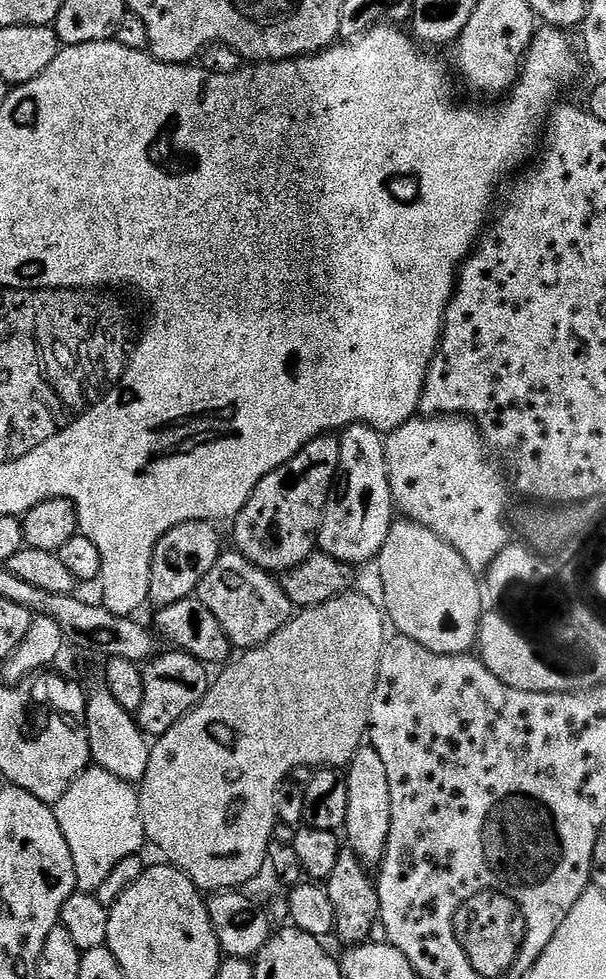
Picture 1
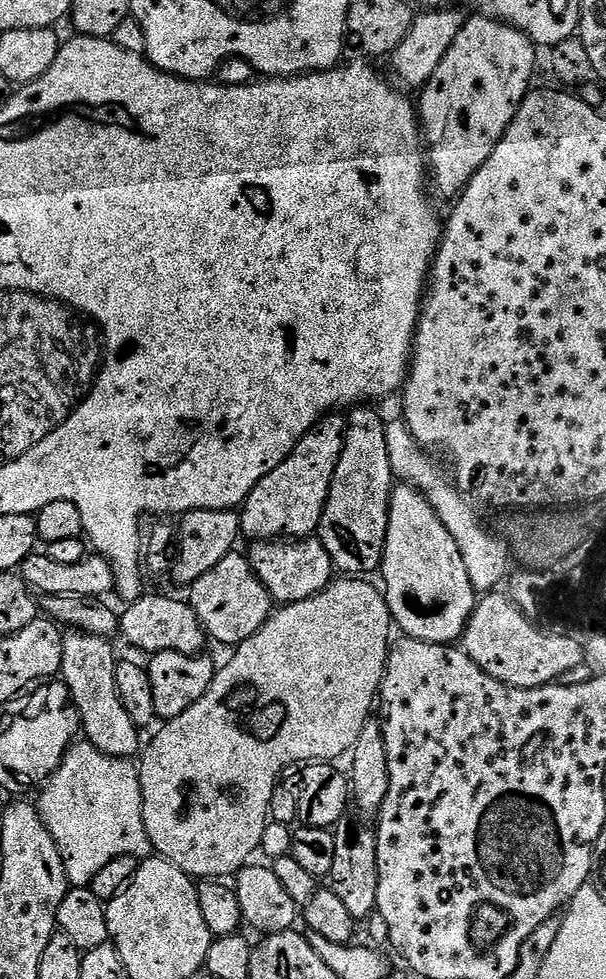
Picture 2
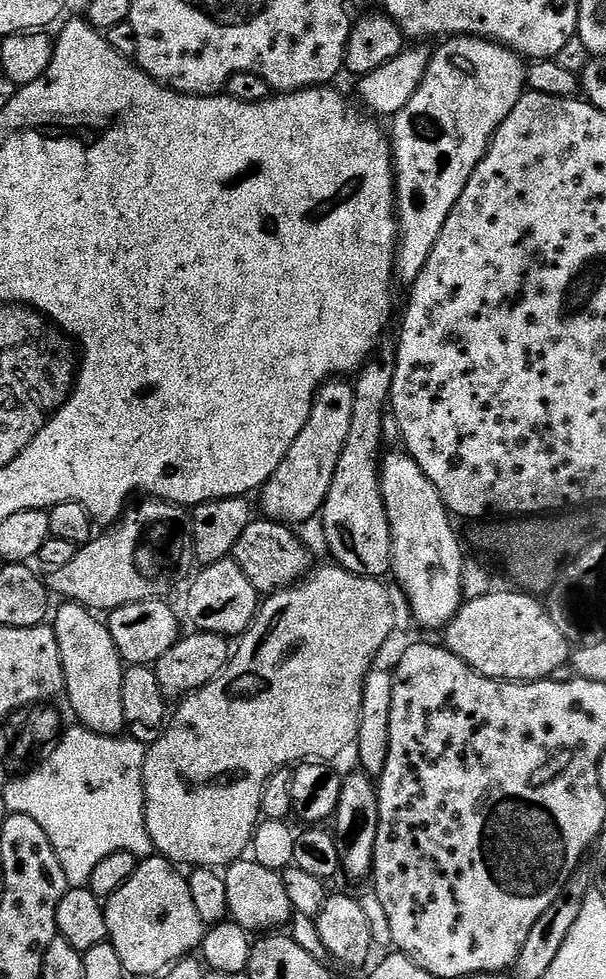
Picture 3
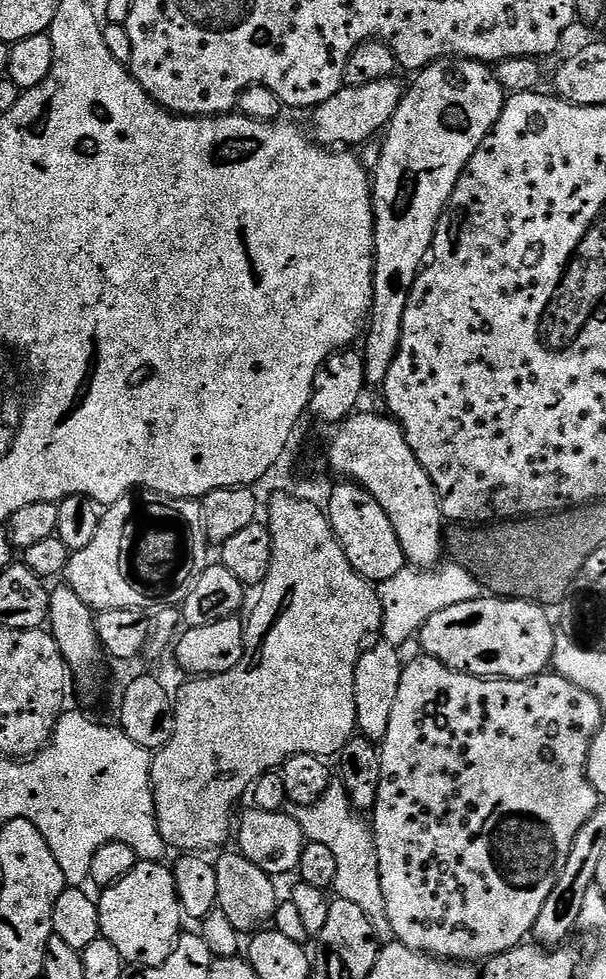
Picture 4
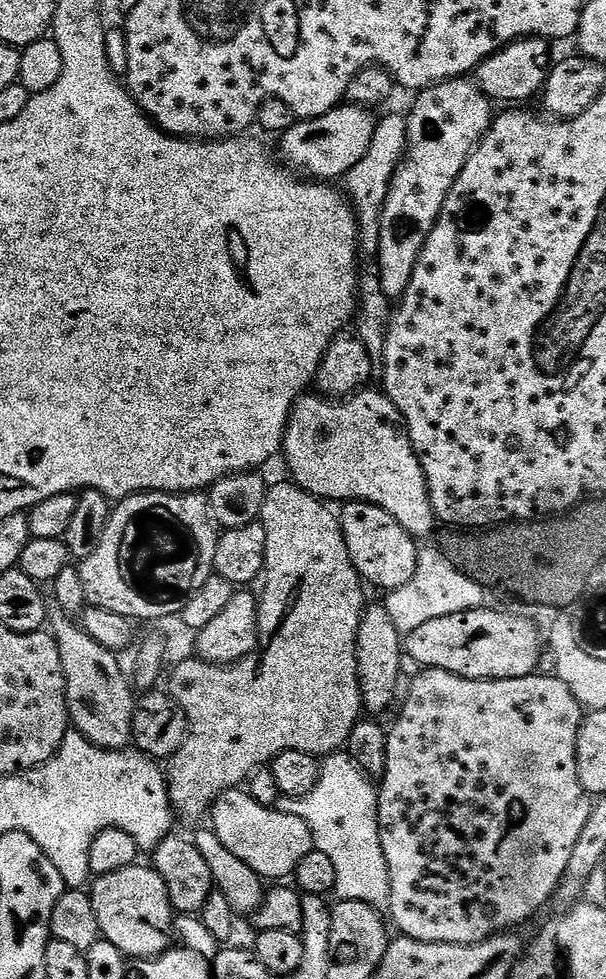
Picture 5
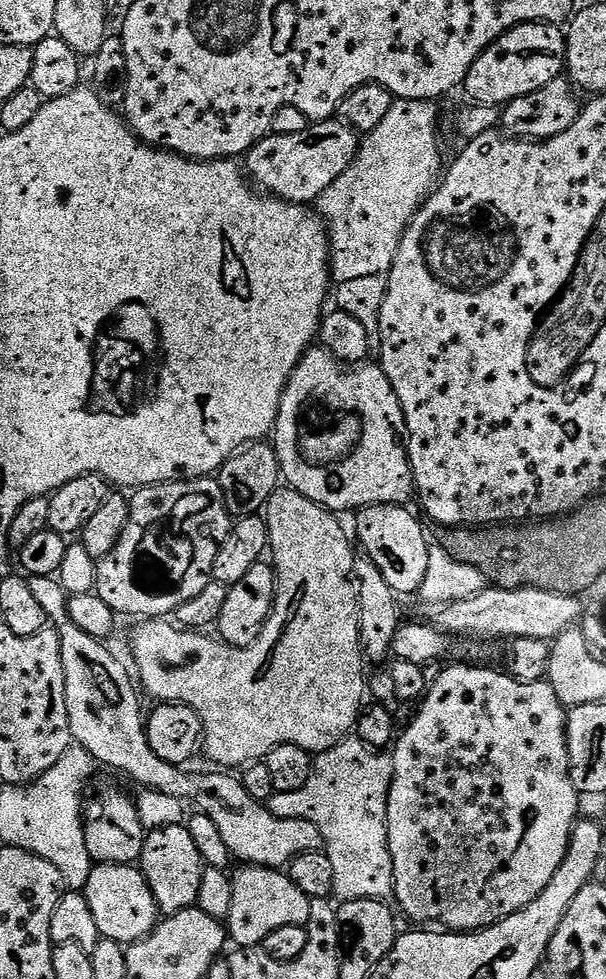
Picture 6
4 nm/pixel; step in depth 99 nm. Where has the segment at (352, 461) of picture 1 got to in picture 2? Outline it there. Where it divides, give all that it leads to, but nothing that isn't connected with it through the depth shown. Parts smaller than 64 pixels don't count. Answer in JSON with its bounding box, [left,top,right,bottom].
[318,406,394,578]

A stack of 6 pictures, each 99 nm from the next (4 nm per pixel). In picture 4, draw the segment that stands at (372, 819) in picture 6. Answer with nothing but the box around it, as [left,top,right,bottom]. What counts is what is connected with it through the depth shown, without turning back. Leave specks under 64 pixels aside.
[290,782,396,945]

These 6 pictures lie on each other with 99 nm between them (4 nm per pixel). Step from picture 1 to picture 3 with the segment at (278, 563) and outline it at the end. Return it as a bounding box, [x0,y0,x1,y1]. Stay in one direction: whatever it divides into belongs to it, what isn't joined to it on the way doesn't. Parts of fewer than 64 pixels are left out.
[258,378,354,526]

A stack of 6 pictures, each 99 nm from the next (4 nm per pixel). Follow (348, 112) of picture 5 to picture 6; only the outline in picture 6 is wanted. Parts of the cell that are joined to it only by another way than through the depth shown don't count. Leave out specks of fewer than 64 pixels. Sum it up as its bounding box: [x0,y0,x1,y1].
[246,119,361,205]

